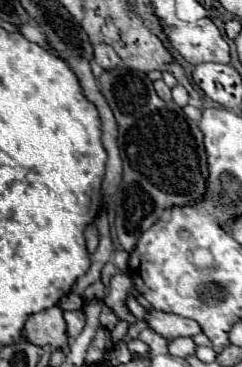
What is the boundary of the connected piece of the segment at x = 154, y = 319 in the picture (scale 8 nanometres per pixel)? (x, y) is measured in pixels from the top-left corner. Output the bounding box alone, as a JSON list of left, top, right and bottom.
[127,296,201,340]

